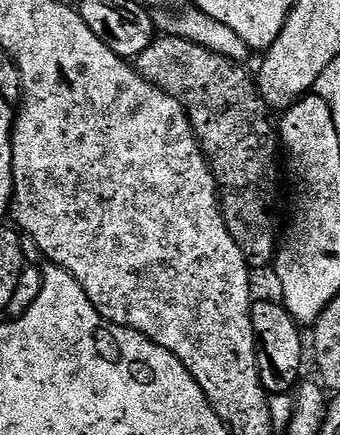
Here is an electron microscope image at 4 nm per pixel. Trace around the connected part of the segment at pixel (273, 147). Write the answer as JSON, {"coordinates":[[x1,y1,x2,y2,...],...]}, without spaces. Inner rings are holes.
{"coordinates":[[159,36,155,41,149,44,149,48,145,48,145,52,141,52,133,60,133,65,139,71,139,75,145,80,149,80,157,88,161,88,169,96,173,96,173,100,177,100,185,108,185,112,191,121,193,132,199,141,199,147,203,149,203,155,207,157,207,163,211,165,211,171,215,177,215,184,219,188,221,201,219,207,223,213,225,220,225,228,229,228,229,236,233,236,233,240,237,244,237,248,241,248,241,252,245,256,248,267,272,265,277,249,277,234,275,238,275,205,279,202,279,162,281,166,281,143,277,133,276,123,271,122,273,117,272,111,269,109,266,100,259,94,259,87,256,79,247,75,247,66,234,62,232,59,218,55,217,52,210,51,209,48,202,47,201,44,190,42,188,39,172,36]]}

